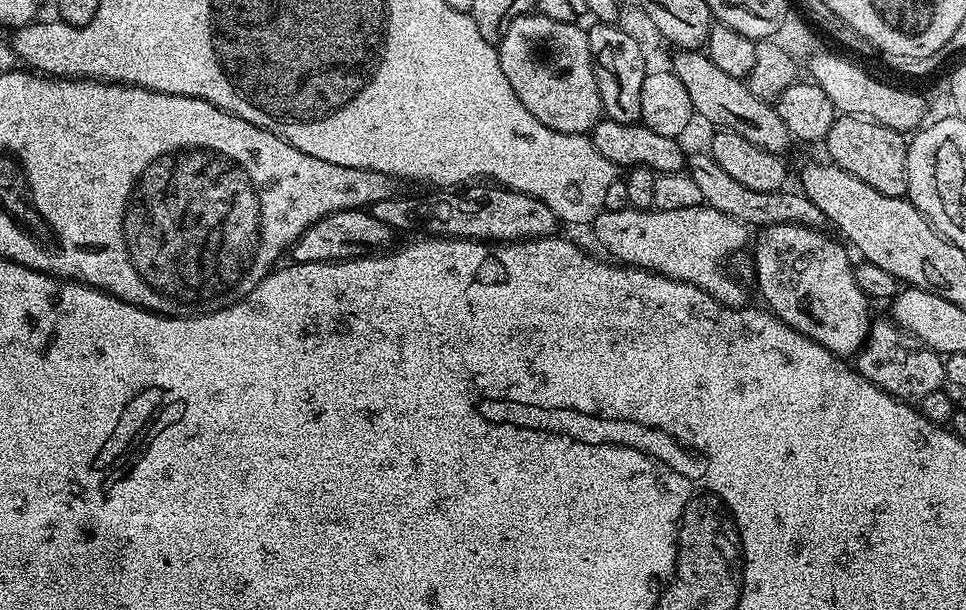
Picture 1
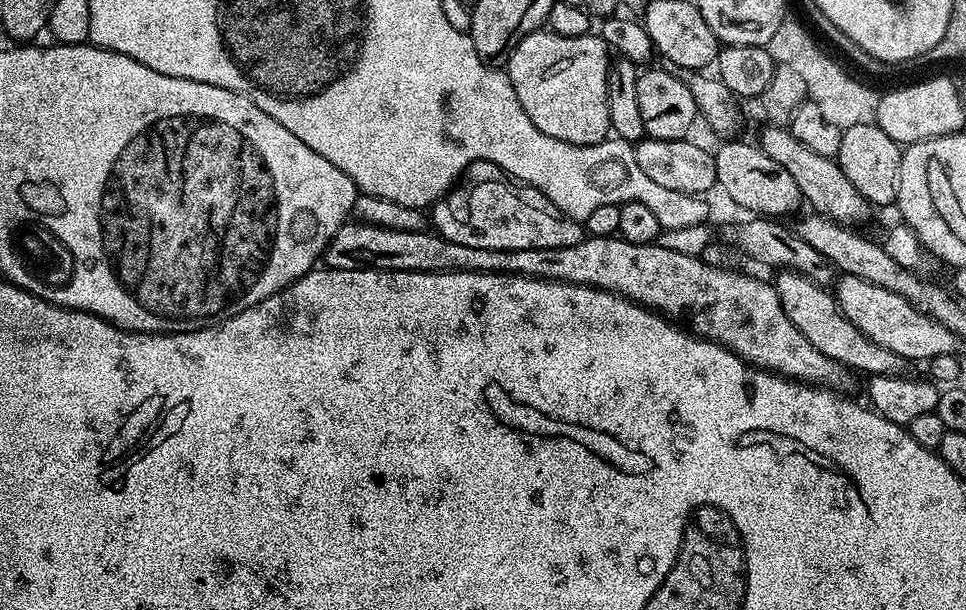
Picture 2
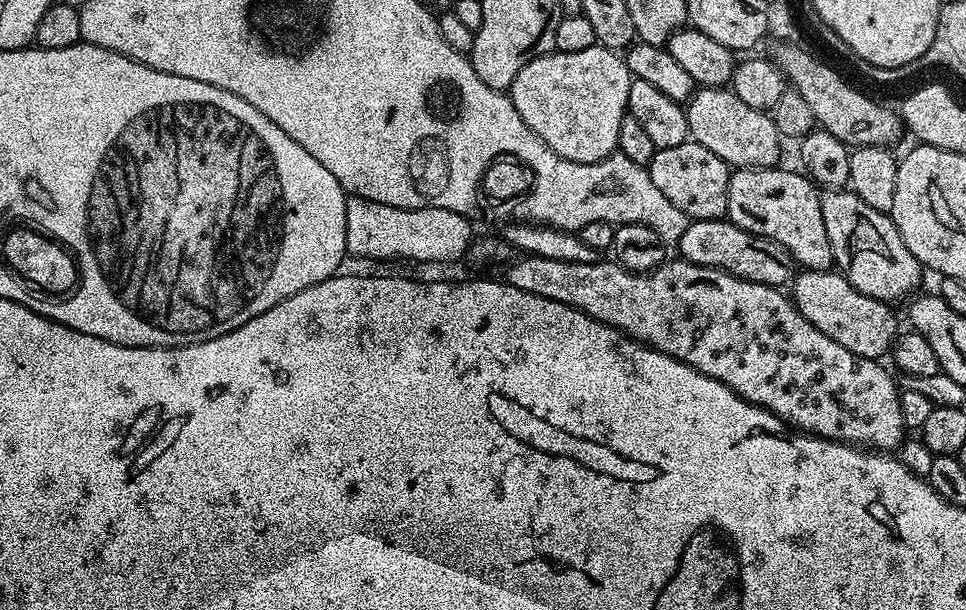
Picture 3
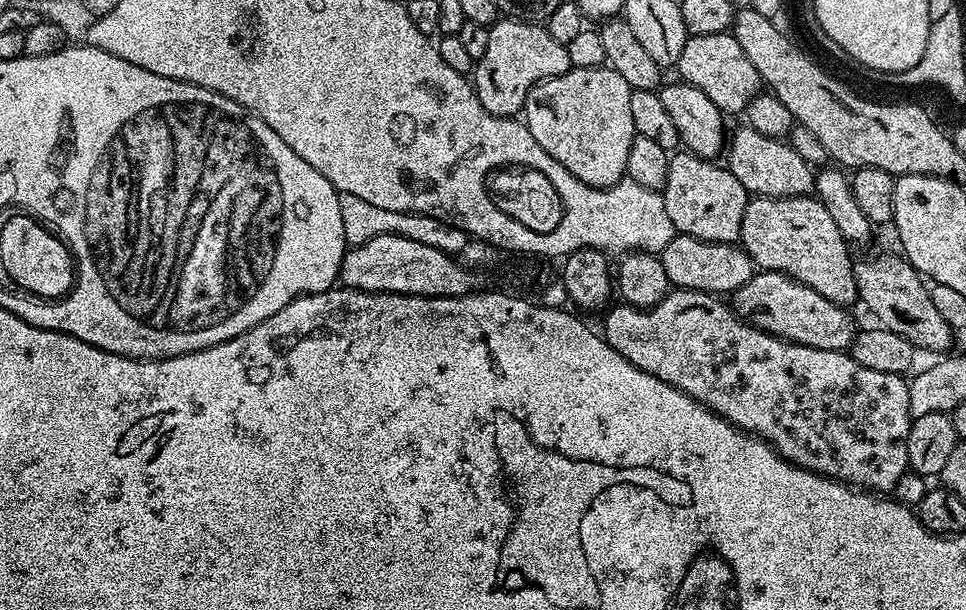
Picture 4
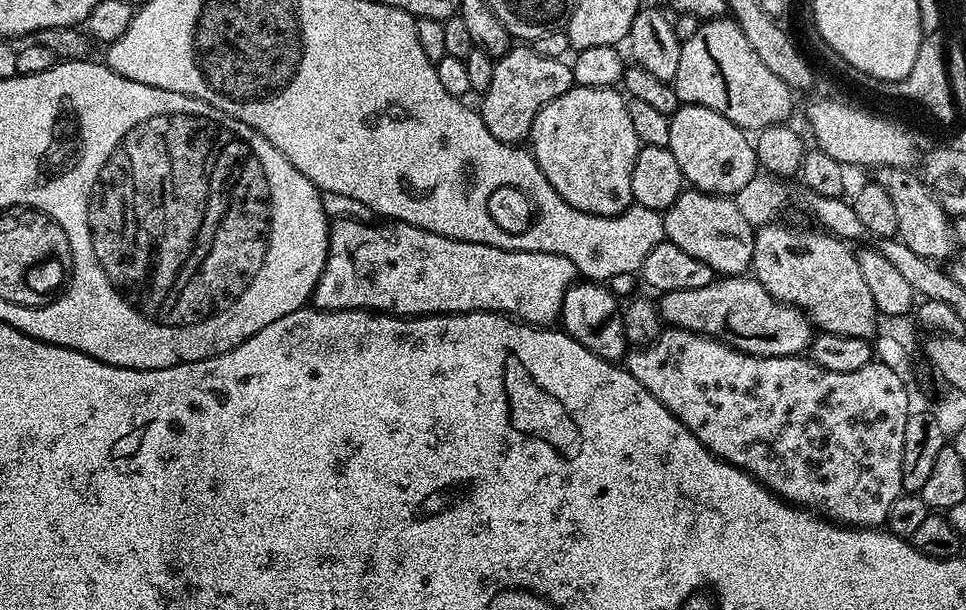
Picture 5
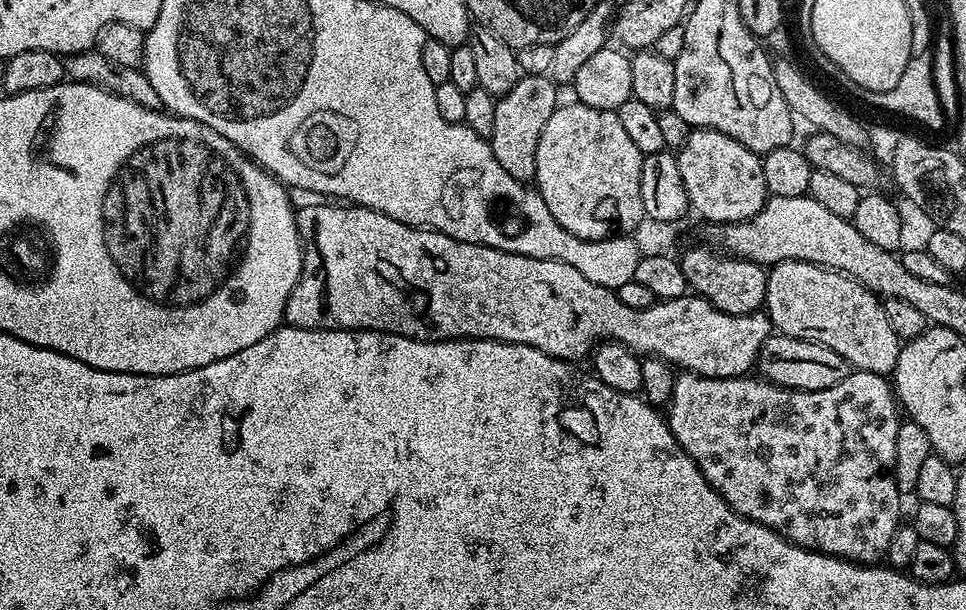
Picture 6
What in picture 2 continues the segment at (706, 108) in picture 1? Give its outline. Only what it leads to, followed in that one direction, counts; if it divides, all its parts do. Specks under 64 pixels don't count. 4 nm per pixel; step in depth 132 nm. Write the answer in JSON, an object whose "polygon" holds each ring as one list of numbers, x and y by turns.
{"polygon":[[764,126,760,132,758,146,770,158,774,158,778,166,786,166,786,170,790,170,803,203,813,213,828,216,837,223,847,226,860,226,858,224,867,218,870,211,868,201,862,198,862,194,858,194,858,190,854,190,853,184,848,181,846,174,842,174,833,157,814,154,810,146,802,146,802,142,798,142,798,138,794,138,791,130,784,126]]}

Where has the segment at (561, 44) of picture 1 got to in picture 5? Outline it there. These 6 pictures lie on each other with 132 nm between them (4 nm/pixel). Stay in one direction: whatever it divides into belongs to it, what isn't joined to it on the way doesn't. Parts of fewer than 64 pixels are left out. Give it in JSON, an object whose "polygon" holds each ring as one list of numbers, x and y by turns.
{"polygon":[[572,87,569,92,538,110,530,133,530,151,536,157,542,174,546,174,546,182,550,182,550,186,554,186,554,190,558,190,558,194,574,206,574,210,595,216,617,216,632,207,630,178,641,147,630,122,628,100,625,93,616,88]]}

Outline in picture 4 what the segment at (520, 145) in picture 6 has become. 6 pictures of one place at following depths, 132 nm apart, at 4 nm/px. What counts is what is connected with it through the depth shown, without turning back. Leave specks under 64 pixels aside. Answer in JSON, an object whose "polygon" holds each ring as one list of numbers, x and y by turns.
{"polygon":[[500,18,489,27,488,33,490,42,486,42,486,54,475,61,470,79,478,102,482,102,490,114,519,117,533,86,541,80,561,76,572,69,568,45,550,38,543,23]]}

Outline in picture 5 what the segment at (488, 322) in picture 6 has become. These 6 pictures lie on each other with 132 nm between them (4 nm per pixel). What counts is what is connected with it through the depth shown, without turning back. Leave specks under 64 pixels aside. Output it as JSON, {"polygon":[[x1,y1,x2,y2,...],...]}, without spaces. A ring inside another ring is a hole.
{"polygon":[[336,218,328,230,326,266,312,292,311,303,322,312,363,308,377,314,405,318,439,316,450,312,501,312,513,320,533,326,557,323,566,290,577,283,578,273,570,258,541,252,511,252,474,242,451,240,409,224,383,228,375,222],[751,275,726,276,715,278,706,286,698,289,674,290,659,297,660,319,665,325,673,328,685,328,703,336,722,338,724,343,745,352,748,356,799,356,809,351,814,325,799,308,793,304,782,304,772,297]]}

